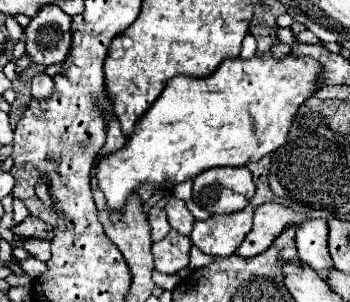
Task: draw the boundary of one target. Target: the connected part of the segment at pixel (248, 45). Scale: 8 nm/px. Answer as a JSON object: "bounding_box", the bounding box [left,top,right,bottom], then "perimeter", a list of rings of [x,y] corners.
{"bounding_box":[239,33,257,59],"perimeter":[[[251,33],[245,35],[243,39],[243,47],[241,47],[241,53],[239,53],[239,59],[251,59],[255,55],[255,49],[257,49],[257,41]]]}

